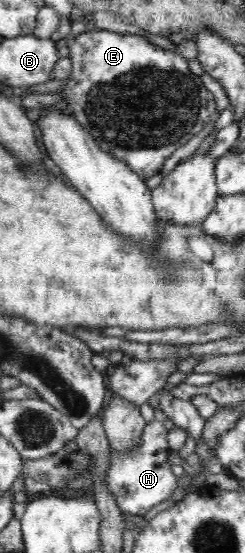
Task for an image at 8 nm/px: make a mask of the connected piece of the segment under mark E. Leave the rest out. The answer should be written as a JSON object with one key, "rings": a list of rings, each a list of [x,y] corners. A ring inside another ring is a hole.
{"rings":[[[98,28],[67,40],[67,46],[73,72],[61,90],[63,100],[69,102],[63,112],[76,120],[101,150],[122,160],[144,181],[161,173],[163,163],[177,148],[197,136],[212,119],[218,119],[214,94],[191,72],[188,60],[177,52],[161,49],[139,35]]]}

